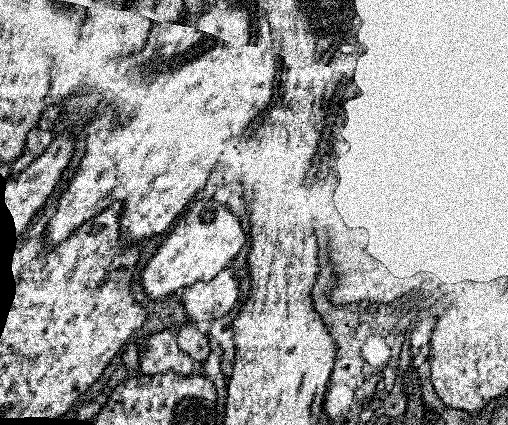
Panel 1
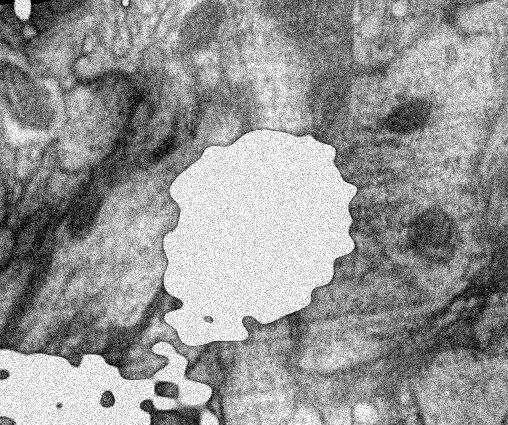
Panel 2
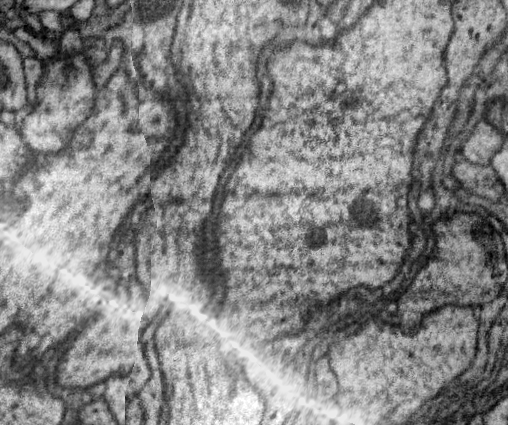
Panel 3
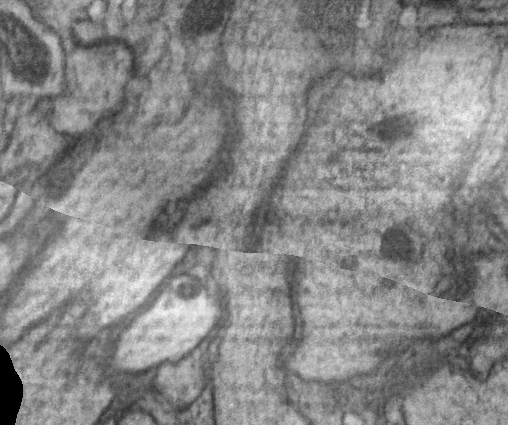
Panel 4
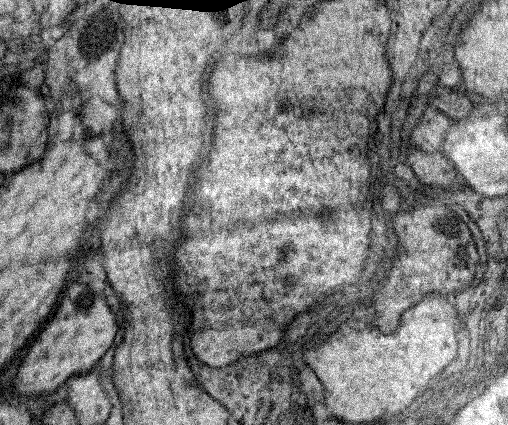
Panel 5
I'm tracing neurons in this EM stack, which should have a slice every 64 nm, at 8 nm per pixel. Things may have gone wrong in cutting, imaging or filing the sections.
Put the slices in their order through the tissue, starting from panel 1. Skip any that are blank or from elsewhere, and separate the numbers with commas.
1, 2, 4, 3, 5

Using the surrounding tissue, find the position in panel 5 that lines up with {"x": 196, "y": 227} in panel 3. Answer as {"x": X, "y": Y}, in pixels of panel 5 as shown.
{"x": 165, "y": 255}

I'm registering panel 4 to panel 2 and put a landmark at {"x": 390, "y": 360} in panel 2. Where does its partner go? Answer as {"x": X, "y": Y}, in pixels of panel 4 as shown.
{"x": 388, "y": 377}

